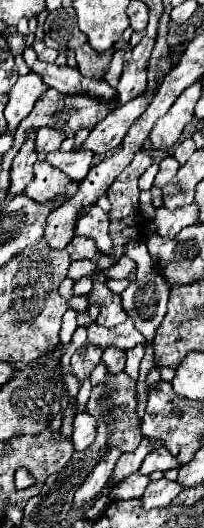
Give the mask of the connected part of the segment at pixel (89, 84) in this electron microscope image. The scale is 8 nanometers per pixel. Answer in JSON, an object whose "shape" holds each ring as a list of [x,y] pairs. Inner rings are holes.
{"shape":[[[27,47],[23,57],[31,71],[39,73],[49,87],[57,89],[63,95],[93,95],[93,99],[101,99],[101,103],[113,103],[117,99],[115,89],[109,87],[107,81],[85,77],[77,71],[77,67],[69,67],[69,65],[59,67],[55,63],[43,63],[37,59],[33,47]]]}

